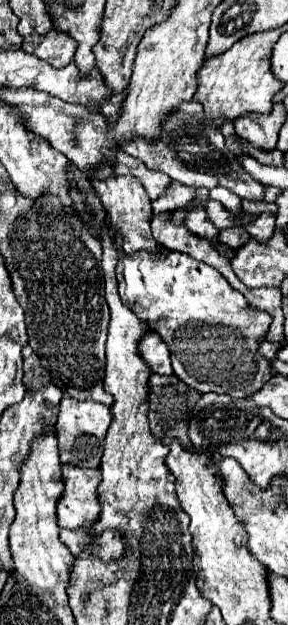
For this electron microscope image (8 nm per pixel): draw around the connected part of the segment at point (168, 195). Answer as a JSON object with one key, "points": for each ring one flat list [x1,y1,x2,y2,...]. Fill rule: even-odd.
{"points":[[172,181,170,187,166,187,166,191,152,201,152,213,160,215,166,211,174,211,174,207,186,207,194,195,194,189,188,189,186,185,176,185,176,181]]}

